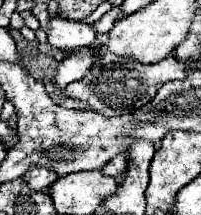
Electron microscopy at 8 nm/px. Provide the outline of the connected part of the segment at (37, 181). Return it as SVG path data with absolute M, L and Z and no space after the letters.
M30 165L30 169L24 173L24 179L30 185L30 189L34 189L34 191L46 191L58 179L58 175L54 171L42 169L38 165Z

